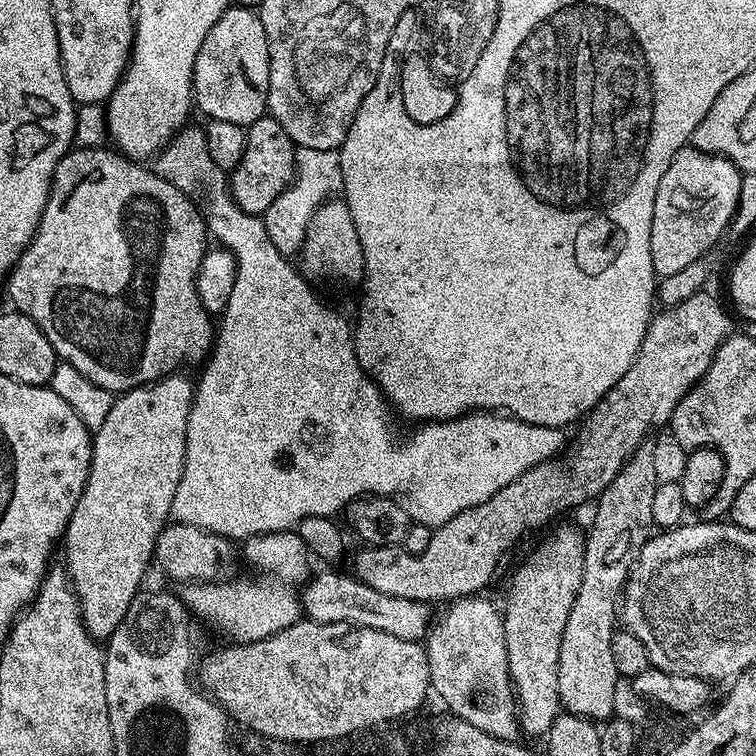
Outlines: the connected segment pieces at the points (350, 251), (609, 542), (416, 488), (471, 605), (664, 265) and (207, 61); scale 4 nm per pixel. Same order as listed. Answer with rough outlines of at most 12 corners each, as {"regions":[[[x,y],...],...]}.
{"regions":[[[343,198],[314,214],[298,253],[309,281],[359,285],[364,247]],[[640,445],[595,501],[562,650],[560,707],[617,711],[610,642],[654,528],[656,452]],[[185,126],[154,160],[236,260],[170,517],[233,542],[369,494],[433,530],[561,455],[393,409]],[[461,596],[426,637],[452,716],[521,735],[501,609]],[[685,146],[654,198],[657,277],[709,255],[742,173]],[[230,6],[194,62],[208,120],[268,111],[270,54],[259,11]]]}

